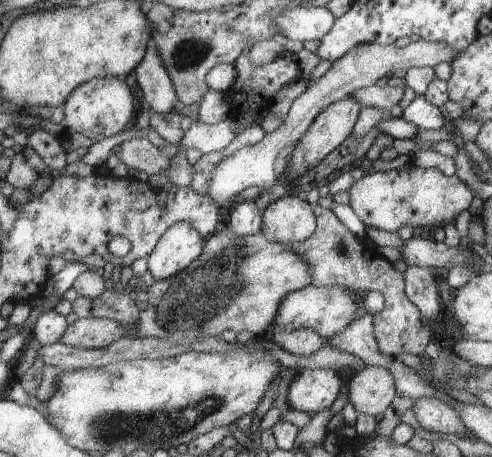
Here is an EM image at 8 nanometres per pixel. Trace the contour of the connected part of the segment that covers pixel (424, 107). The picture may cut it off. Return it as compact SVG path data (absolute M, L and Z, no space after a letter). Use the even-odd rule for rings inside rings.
M416 95L414 100L400 112L400 116L420 130L438 130L444 124L452 122L445 117L440 107L431 105L424 95Z

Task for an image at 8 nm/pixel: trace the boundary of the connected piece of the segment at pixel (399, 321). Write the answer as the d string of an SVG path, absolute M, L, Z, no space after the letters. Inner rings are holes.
M319 205L314 206L318 226L315 233L306 241L295 243L292 248L310 263L311 284L314 286L342 287L355 295L365 296L370 290L378 290L385 298L385 305L380 313L373 316L376 344L383 355L414 354L419 356L430 344L433 332L422 317L422 312L415 303L406 298L406 279L401 272L392 268L389 260L382 256L362 256L370 252L360 240L330 212Z

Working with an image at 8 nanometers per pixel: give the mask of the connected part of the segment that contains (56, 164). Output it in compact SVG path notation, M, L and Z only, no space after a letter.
M44 129L36 130L29 136L29 145L50 168L62 170L67 165L67 151L62 136L56 136Z

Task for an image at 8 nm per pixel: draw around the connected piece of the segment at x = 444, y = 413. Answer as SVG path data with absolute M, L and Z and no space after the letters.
M434 397L414 399L412 410L424 430L445 432L456 436L470 434L455 410L443 400Z

